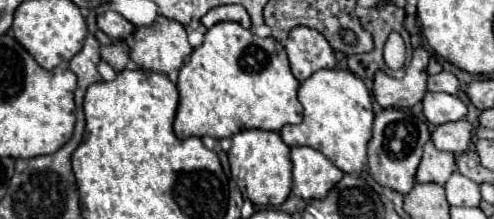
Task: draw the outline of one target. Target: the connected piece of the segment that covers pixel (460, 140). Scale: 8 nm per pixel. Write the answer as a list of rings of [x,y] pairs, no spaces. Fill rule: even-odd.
[[[451,121],[447,125],[437,125],[431,133],[431,141],[441,151],[463,153],[473,141],[473,127],[469,121]]]

